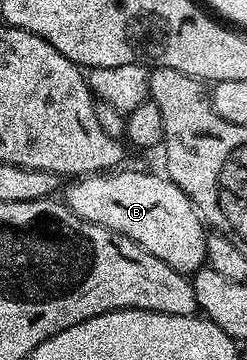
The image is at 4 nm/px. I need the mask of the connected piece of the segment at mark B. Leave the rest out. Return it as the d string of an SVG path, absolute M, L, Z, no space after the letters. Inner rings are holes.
M106 171L96 175L86 175L74 180L73 185L63 196L64 204L69 210L83 219L96 225L107 227L151 251L155 259L163 259L167 267L175 267L175 271L192 275L206 264L205 238L206 226L201 220L200 213L193 208L193 201L168 176L157 173L121 173L122 171Z

